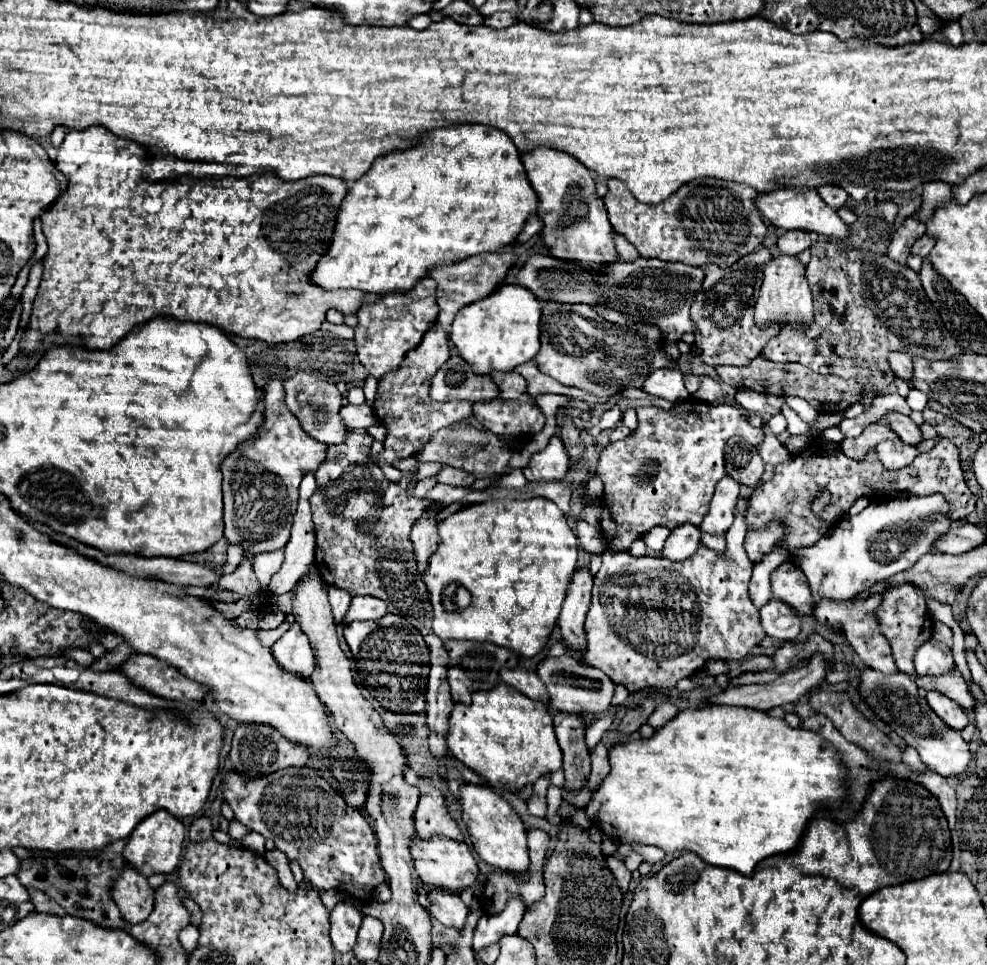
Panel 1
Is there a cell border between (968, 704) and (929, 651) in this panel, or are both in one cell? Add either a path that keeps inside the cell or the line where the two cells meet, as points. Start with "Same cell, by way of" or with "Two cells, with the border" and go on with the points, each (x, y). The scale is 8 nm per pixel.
Two cells, with the border (916, 677), (946, 674), (947, 672), (953, 671), (956, 667)

